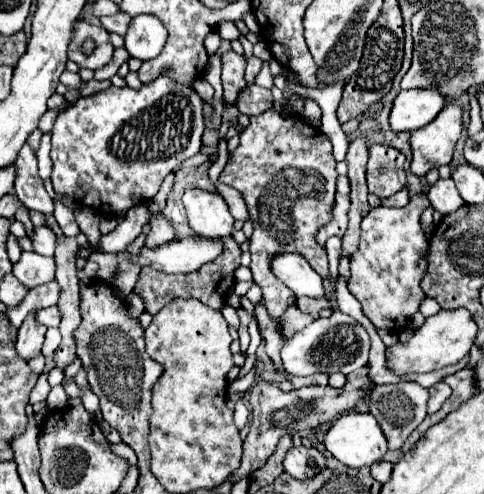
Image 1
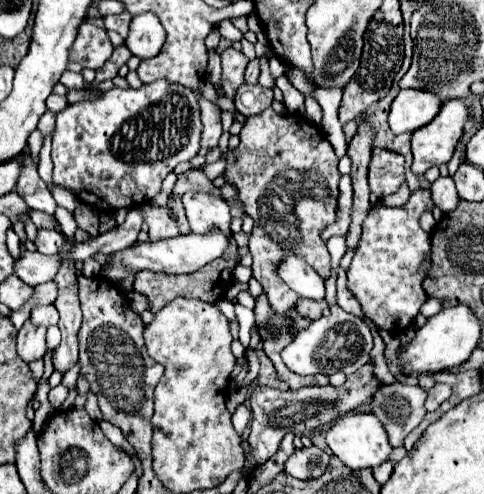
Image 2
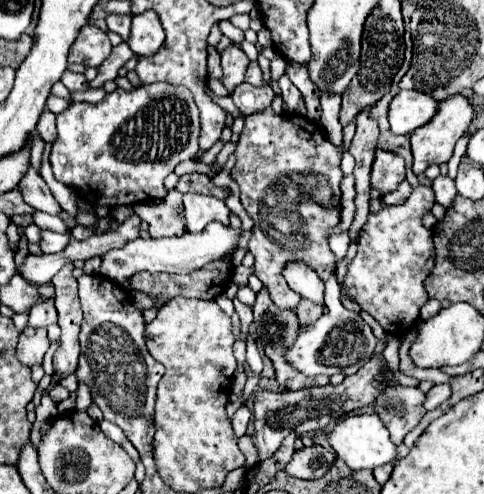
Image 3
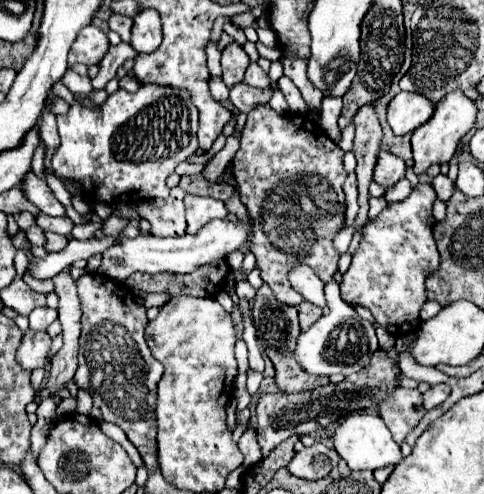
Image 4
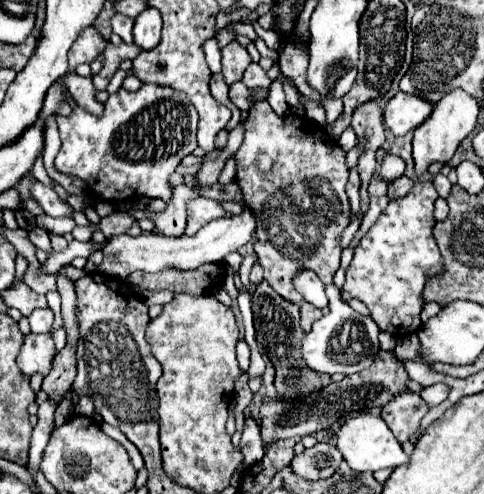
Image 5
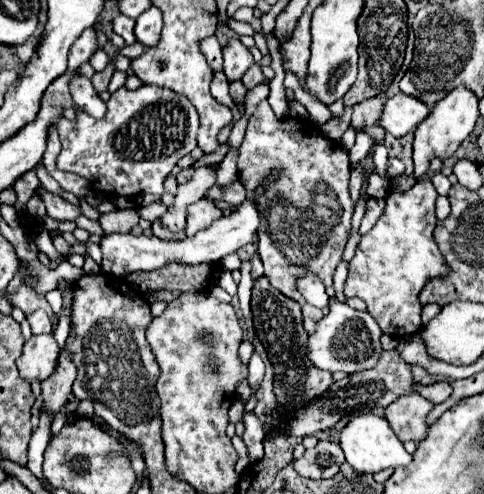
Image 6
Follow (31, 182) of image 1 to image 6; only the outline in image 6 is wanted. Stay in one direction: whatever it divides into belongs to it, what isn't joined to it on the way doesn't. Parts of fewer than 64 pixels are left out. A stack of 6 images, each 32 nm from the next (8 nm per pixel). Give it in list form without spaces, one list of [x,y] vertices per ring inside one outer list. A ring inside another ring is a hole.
[[[36,188],[36,194],[42,196],[44,204],[46,204],[46,212],[50,218],[54,220],[60,220],[60,222],[66,222],[66,220],[76,220],[78,216],[82,216],[82,208],[78,204],[68,204],[68,200],[56,196],[56,194],[50,194],[42,188]]]

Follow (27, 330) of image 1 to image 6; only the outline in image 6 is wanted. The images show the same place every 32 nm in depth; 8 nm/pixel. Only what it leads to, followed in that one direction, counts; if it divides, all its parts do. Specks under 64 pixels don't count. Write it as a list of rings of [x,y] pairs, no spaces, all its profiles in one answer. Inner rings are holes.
[[[54,334],[32,336],[24,344],[22,356],[16,360],[20,378],[26,380],[28,384],[44,382],[56,370],[58,356],[60,356],[60,348],[58,342],[54,340]]]

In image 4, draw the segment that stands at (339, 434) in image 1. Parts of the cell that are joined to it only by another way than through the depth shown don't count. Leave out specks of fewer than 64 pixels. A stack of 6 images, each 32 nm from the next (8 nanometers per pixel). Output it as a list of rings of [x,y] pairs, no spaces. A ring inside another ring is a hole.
[[[356,414],[348,416],[334,432],[334,448],[348,462],[352,470],[378,470],[386,466],[396,466],[404,460],[400,446],[392,440],[384,420],[378,414]]]

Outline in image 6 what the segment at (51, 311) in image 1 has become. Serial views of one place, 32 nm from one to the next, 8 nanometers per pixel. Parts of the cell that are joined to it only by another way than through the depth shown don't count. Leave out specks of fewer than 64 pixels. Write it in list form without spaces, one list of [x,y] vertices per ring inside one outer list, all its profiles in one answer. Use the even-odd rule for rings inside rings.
[[[36,310],[34,314],[28,316],[28,322],[32,326],[32,334],[44,334],[44,332],[52,332],[52,324],[50,318],[44,310]]]

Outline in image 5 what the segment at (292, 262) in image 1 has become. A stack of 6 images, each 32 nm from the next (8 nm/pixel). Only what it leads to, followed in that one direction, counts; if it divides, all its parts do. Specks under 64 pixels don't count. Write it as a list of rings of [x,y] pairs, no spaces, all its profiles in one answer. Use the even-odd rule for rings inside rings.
[[[304,270],[302,274],[294,276],[294,286],[304,296],[304,300],[314,304],[316,308],[326,308],[328,306],[324,284],[322,284],[322,280],[314,272]]]

